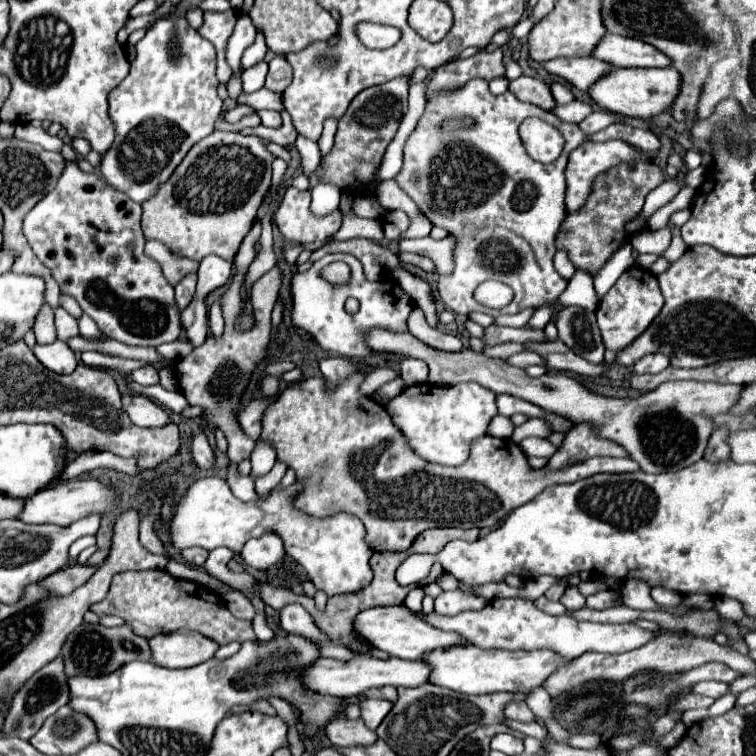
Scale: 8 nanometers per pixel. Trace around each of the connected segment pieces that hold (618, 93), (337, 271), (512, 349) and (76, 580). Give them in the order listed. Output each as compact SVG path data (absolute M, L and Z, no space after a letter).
M612 68L606 72L606 76L598 78L590 88L588 94L594 104L598 104L602 110L624 114L624 116L636 116L636 118L648 118L662 110L668 110L672 100L678 94L680 86L680 74L674 68Z
M333 262L322 270L322 276L324 276L328 282L338 284L338 282L348 282L351 277L351 272L346 263Z
M508 342L508 344L498 344L498 346L492 346L492 348L484 348L484 354L504 360L504 358L508 358L508 356L512 356L516 352L522 352L522 350L524 350L524 344Z
M74 564L74 566L66 566L58 572L54 572L54 576L46 576L46 580L40 580L38 584L42 588L46 588L48 592L54 592L58 596L66 596L70 592L74 592L78 586L82 586L92 574L94 574L94 566L80 566L80 564Z

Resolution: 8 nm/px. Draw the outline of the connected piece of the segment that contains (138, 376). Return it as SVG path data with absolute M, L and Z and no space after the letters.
M142 366L138 370L132 372L132 380L142 384L142 386L152 386L152 384L158 384L158 370L154 366Z

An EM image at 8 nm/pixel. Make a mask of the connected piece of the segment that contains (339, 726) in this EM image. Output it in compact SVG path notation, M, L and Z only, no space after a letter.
M338 716L334 722L328 722L324 732L334 746L366 746L376 740L376 732L368 730L360 718L350 720L346 716Z

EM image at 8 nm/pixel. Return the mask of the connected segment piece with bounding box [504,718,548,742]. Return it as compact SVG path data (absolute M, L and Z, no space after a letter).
M506 718L504 724L506 724L508 728L512 728L512 730L522 732L524 736L532 736L532 738L536 738L536 740L540 740L540 742L546 742L546 740L548 740L548 730L546 730L544 726L540 726L536 720L532 720L532 722L518 722L518 720Z

